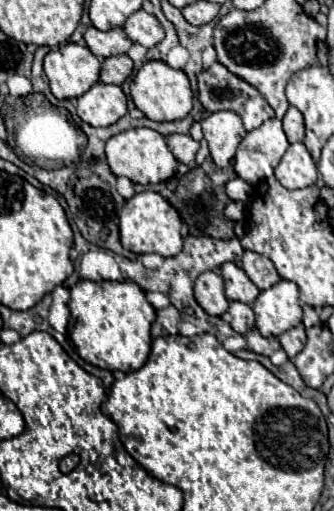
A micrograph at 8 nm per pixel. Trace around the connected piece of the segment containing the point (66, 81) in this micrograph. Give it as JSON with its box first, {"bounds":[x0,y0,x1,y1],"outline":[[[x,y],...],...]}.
{"bounds":[43,43,101,99],"outline":[[[67,43],[47,53],[43,69],[51,93],[57,99],[73,99],[87,93],[99,81],[101,61],[87,47]]]}

